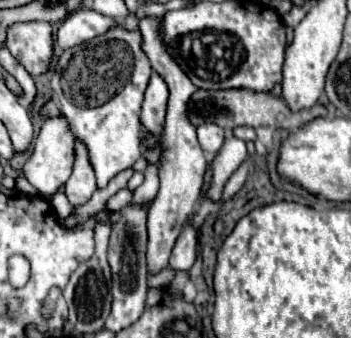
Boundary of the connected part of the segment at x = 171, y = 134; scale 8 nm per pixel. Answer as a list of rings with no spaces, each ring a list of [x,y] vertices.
[[[144,17],[140,19],[140,33],[142,33],[142,51],[150,59],[152,69],[162,75],[162,79],[168,83],[170,99],[168,99],[168,111],[166,111],[166,123],[160,137],[160,163],[158,163],[158,177],[160,177],[160,191],[156,199],[152,201],[148,209],[148,275],[160,273],[164,267],[168,267],[170,251],[182,233],[184,223],[194,213],[194,207],[200,199],[202,185],[204,185],[204,173],[208,167],[206,153],[198,145],[196,139],[196,127],[186,117],[186,103],[190,95],[196,91],[196,85],[182,73],[180,65],[162,49],[162,37],[158,37],[158,25],[162,25],[162,17]]]

